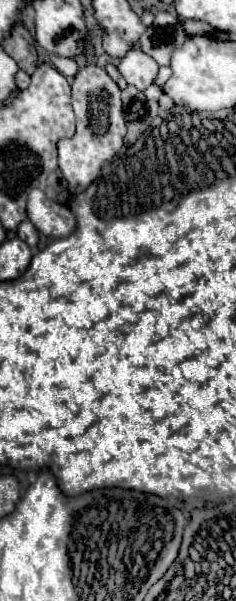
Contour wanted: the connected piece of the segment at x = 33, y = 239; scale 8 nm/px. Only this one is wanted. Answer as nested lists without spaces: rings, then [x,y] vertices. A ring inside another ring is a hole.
[[[24,220],[24,222],[18,226],[18,238],[24,240],[30,248],[36,248],[36,244],[38,244],[38,230],[32,226],[32,222]]]

